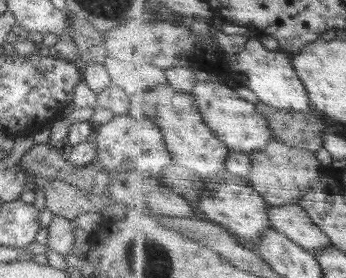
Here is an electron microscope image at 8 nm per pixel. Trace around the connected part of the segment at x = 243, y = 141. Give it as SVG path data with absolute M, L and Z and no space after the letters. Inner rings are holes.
M208 80L200 81L191 90L196 94L198 103L203 108L204 121L208 123L223 139L227 145L234 151L252 153L256 150L264 150L276 138L270 119L259 111L259 106L254 102L249 102L241 98L230 87L228 83L219 83L219 81Z

